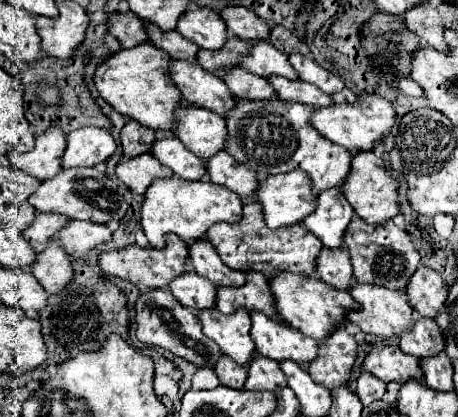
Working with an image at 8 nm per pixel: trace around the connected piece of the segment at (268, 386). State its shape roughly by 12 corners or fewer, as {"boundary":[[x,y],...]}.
{"boundary":[[255,355],[245,389],[279,391],[287,379],[277,361]]}

